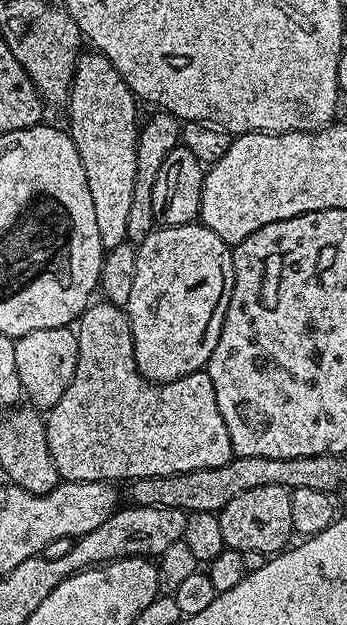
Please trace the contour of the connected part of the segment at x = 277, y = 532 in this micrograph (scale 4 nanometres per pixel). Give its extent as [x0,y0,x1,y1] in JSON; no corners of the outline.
[217,487,293,555]

